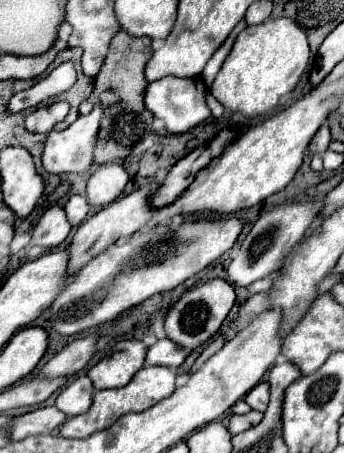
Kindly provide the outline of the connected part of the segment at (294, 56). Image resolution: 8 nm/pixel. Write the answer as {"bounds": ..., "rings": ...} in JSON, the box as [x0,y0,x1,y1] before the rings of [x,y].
{"bounds":[210,17,310,119],"rings":[[[286,17],[268,19],[256,27],[246,27],[224,61],[220,73],[216,75],[210,93],[226,107],[230,113],[242,113],[250,119],[270,115],[280,97],[290,93],[300,77],[306,73],[310,61],[310,49],[306,33]]]}

